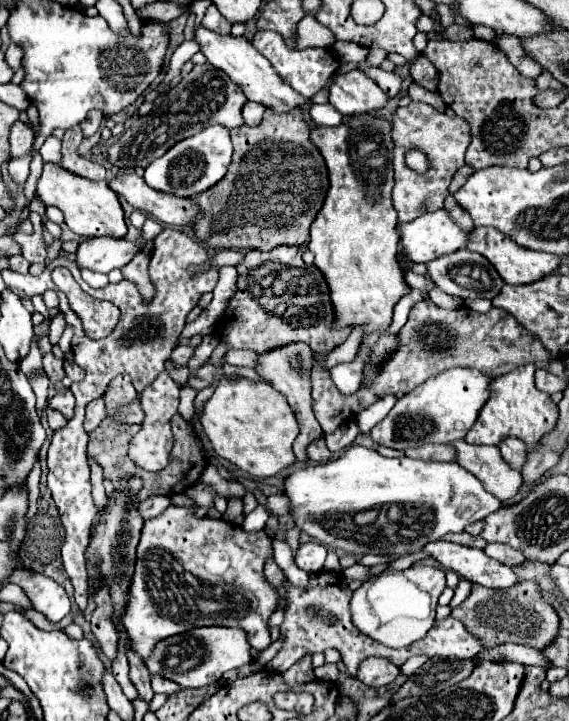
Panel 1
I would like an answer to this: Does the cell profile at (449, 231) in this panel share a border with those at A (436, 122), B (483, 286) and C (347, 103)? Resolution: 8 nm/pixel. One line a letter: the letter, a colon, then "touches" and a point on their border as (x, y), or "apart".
A: touches (420, 214)
B: touches (444, 253)
C: apart

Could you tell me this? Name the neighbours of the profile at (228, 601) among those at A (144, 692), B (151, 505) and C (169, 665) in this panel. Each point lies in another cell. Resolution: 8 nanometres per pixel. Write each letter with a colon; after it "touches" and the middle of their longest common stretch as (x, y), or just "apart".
A: touches (135, 653)
B: touches (158, 515)
C: touches (203, 626)

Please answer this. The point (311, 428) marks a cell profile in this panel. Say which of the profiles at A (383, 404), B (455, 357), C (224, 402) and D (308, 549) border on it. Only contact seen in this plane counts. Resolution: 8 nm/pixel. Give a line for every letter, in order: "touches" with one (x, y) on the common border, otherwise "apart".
A: apart
B: touches (311, 398)
C: touches (291, 411)
D: apart

